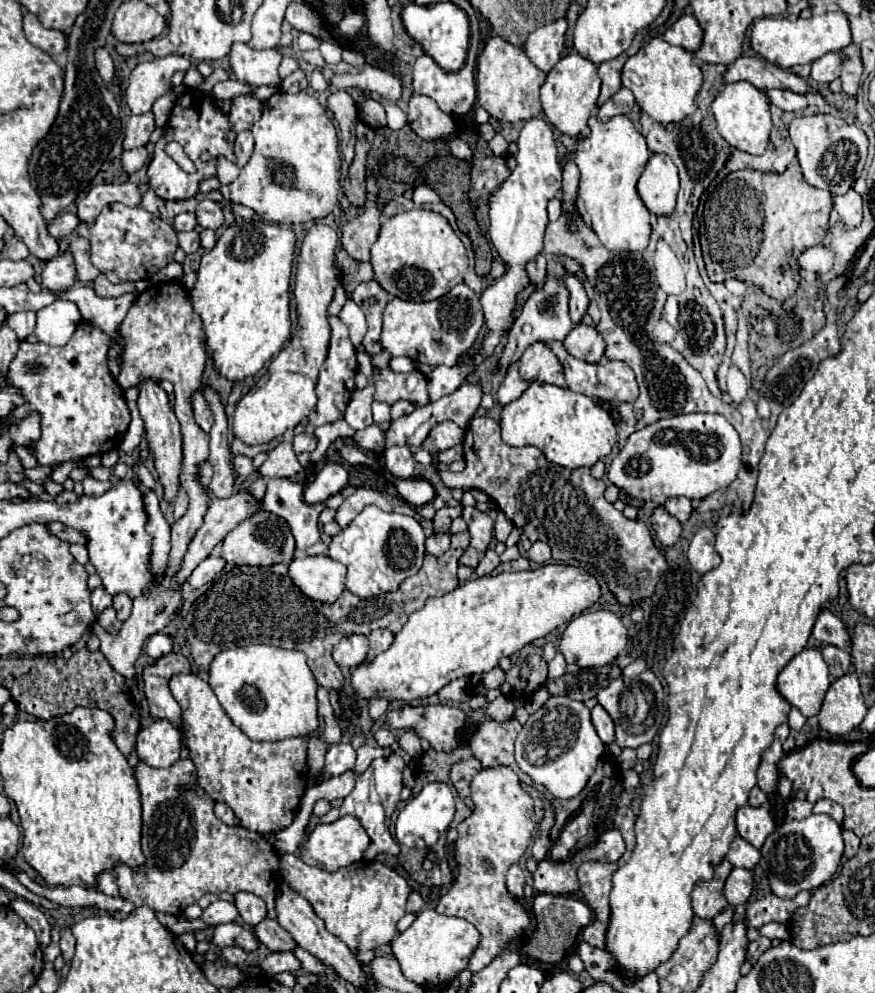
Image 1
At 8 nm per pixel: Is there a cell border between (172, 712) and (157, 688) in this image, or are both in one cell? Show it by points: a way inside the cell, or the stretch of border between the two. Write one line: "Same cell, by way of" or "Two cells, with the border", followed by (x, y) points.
Same cell, by way of (164, 700)

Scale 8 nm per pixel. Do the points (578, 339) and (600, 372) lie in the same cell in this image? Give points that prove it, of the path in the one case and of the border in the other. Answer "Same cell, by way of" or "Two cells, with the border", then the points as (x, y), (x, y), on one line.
Two cells, with the border (563, 342), (565, 349), (573, 357), (585, 361), (585, 363), (600, 363), (602, 358), (604, 358)

